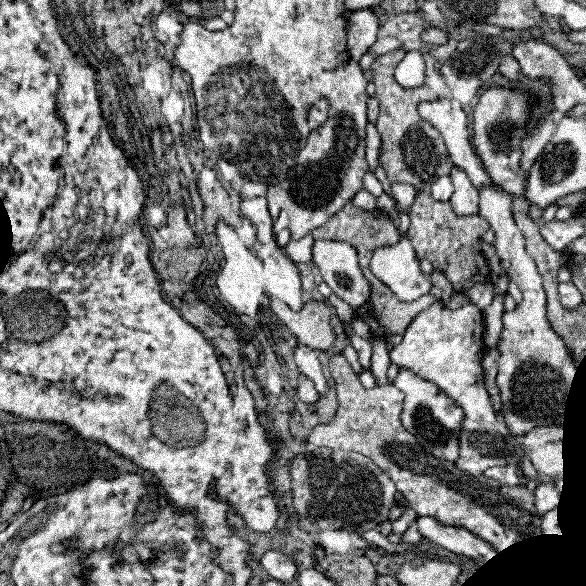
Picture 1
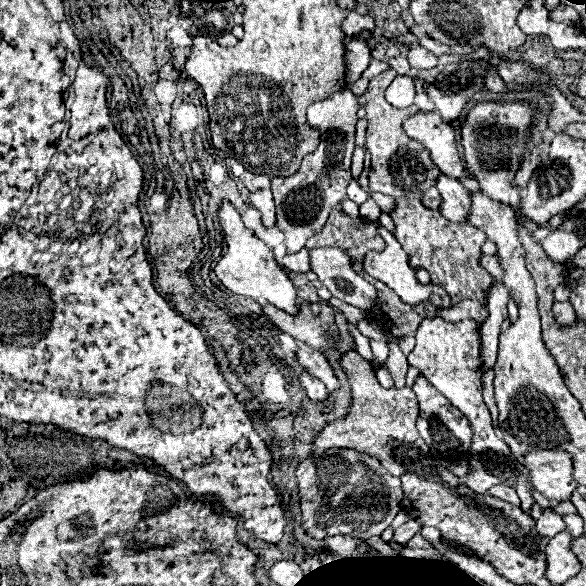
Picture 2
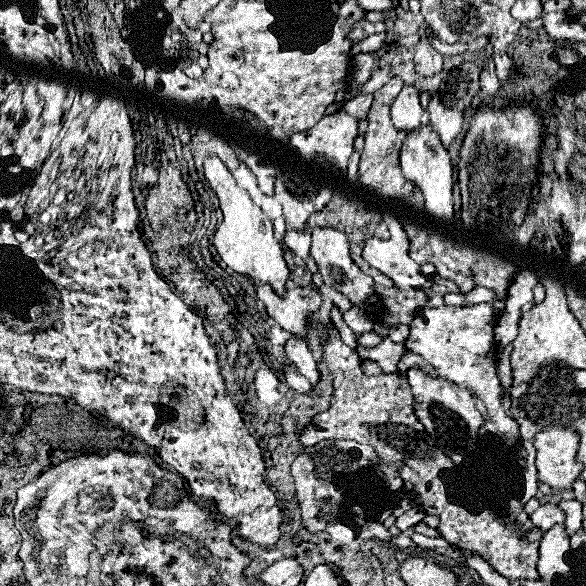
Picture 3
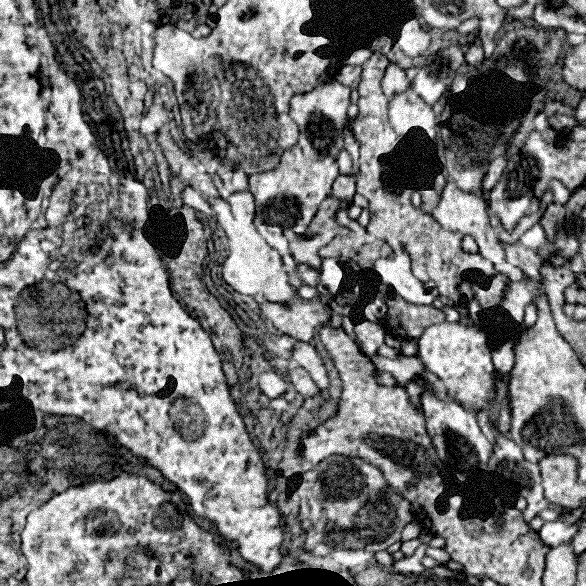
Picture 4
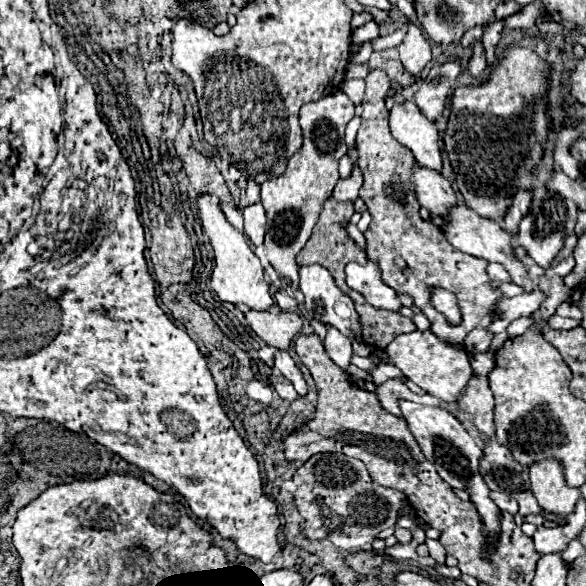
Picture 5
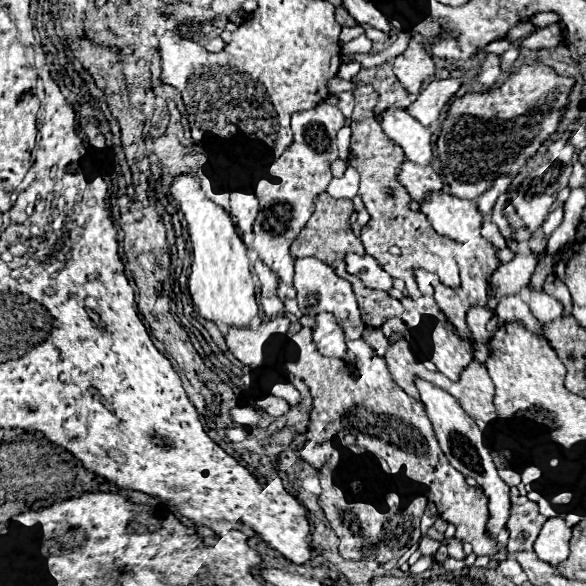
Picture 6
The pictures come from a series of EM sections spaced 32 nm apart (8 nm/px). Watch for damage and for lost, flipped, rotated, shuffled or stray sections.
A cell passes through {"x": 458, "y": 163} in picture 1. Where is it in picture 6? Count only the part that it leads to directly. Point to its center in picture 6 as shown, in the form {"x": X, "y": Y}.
{"x": 399, "y": 126}

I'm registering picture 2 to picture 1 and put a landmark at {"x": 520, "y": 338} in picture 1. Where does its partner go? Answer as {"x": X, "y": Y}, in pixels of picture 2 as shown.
{"x": 515, "y": 358}

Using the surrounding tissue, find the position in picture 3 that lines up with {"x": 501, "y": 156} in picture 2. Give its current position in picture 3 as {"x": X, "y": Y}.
{"x": 500, "y": 209}

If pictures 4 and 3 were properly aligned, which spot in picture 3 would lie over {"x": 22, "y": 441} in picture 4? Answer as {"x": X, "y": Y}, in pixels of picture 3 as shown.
{"x": 9, "y": 421}

